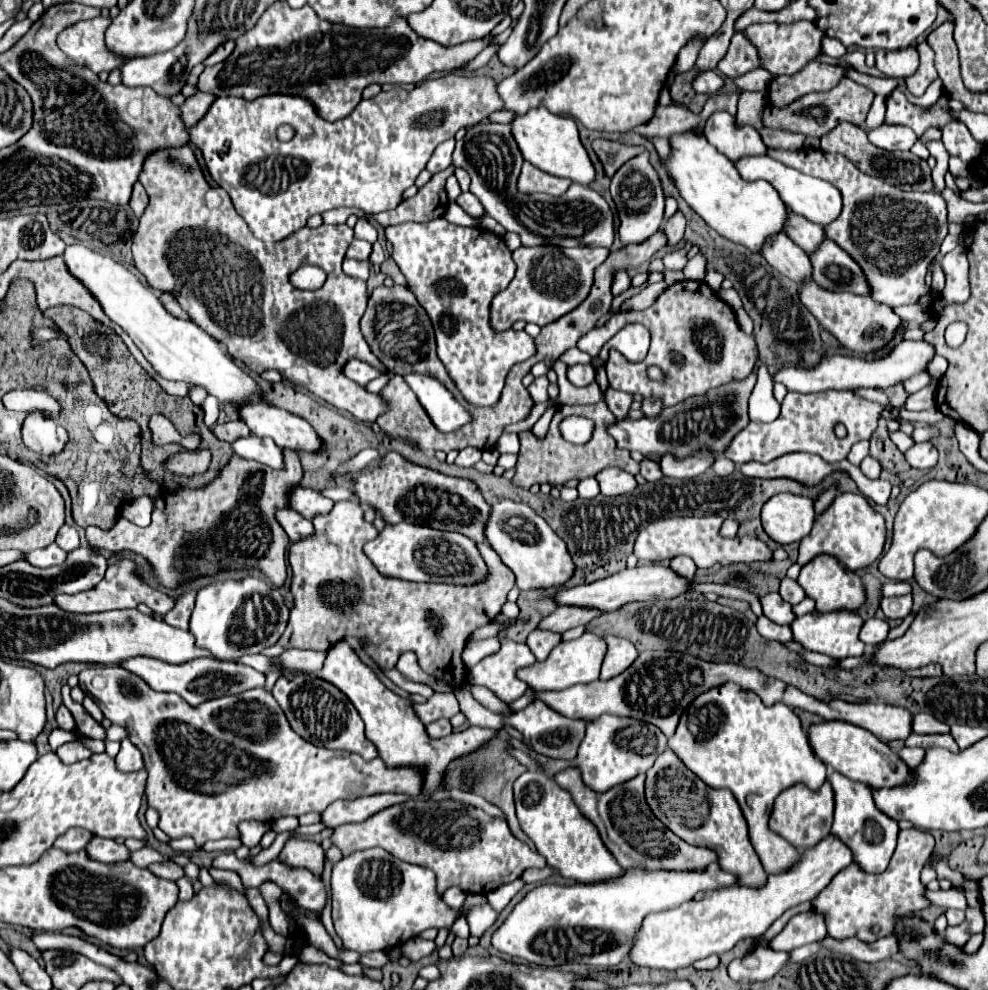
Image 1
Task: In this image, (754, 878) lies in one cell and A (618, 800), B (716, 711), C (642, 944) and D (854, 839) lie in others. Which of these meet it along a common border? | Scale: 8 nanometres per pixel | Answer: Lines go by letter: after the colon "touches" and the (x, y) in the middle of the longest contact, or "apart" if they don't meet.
A: touches (670, 829)
B: touches (732, 795)
C: touches (753, 887)
D: apart

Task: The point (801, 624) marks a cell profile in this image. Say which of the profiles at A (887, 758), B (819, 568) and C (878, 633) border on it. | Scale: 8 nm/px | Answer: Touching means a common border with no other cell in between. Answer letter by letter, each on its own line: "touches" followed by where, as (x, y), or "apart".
A: apart
B: touches (835, 611)
C: touches (859, 635)

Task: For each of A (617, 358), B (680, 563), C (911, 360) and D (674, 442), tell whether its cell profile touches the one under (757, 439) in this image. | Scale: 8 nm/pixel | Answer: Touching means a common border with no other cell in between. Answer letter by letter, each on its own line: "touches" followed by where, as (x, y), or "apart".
A: apart
B: apart
C: touches (821, 391)
D: touches (734, 436)

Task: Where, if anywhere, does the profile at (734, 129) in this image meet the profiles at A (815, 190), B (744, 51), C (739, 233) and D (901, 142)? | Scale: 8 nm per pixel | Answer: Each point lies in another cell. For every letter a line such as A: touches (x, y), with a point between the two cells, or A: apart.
A: touches (750, 155)
B: apart
C: touches (716, 149)
D: apart

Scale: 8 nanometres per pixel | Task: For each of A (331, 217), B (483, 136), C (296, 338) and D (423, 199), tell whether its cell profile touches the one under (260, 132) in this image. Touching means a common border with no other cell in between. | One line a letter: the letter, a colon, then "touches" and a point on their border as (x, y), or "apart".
A: touches (345, 206)
B: touches (476, 123)
C: touches (246, 222)
D: touches (396, 206)

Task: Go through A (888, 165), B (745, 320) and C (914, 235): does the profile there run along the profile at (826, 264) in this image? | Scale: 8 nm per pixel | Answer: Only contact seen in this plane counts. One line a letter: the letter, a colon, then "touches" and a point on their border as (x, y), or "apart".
A: apart
B: apart
C: touches (852, 259)

